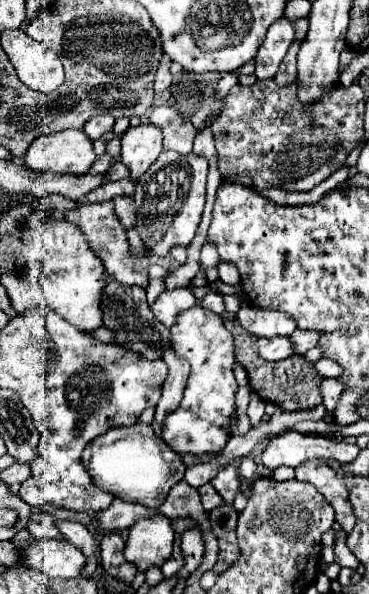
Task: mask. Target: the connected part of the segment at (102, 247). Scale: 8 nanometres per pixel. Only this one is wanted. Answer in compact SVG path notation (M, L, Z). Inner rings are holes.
M102 202L102 204L88 204L88 206L78 206L76 210L66 214L66 220L72 224L78 224L78 228L82 228L82 232L88 238L90 248L94 250L94 254L104 262L106 272L116 278L120 284L130 284L130 286L142 286L146 288L150 278L148 278L148 260L146 258L132 258L130 254L130 244L126 238L126 230L122 230L122 224L114 212L114 204L112 202Z

